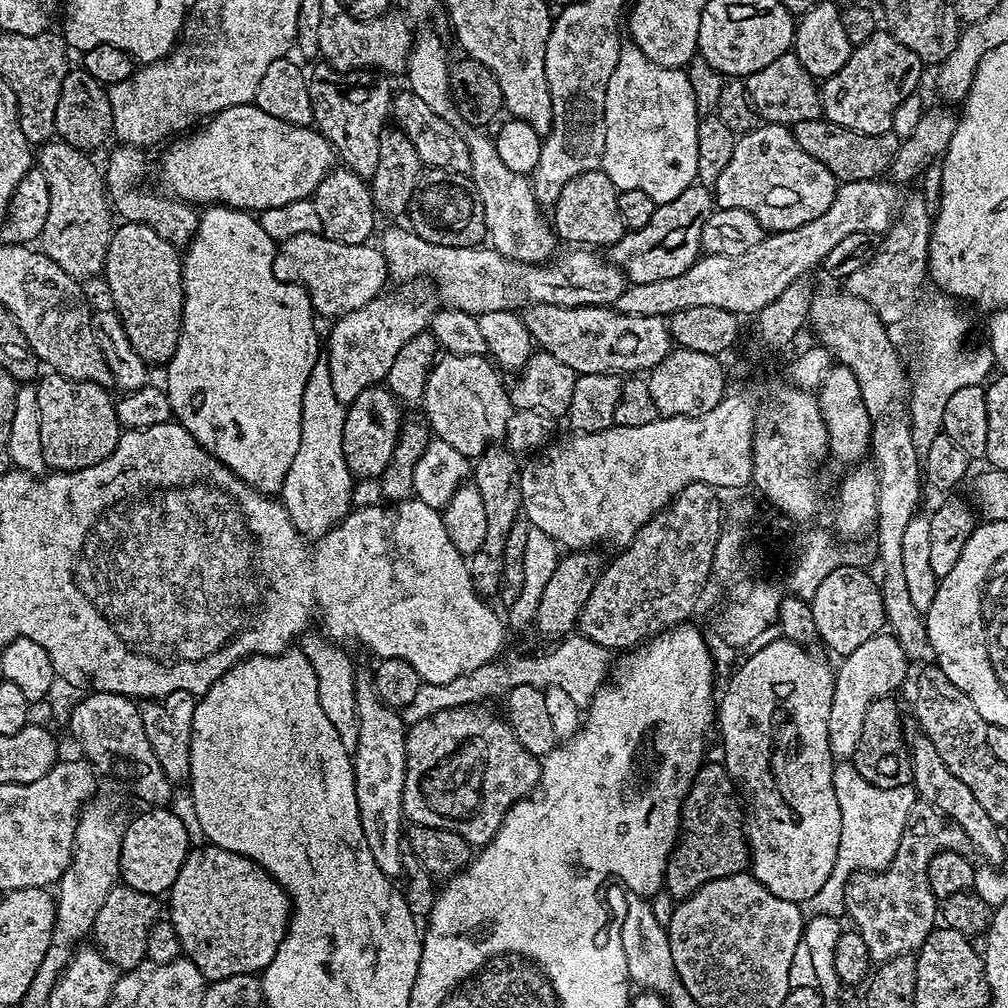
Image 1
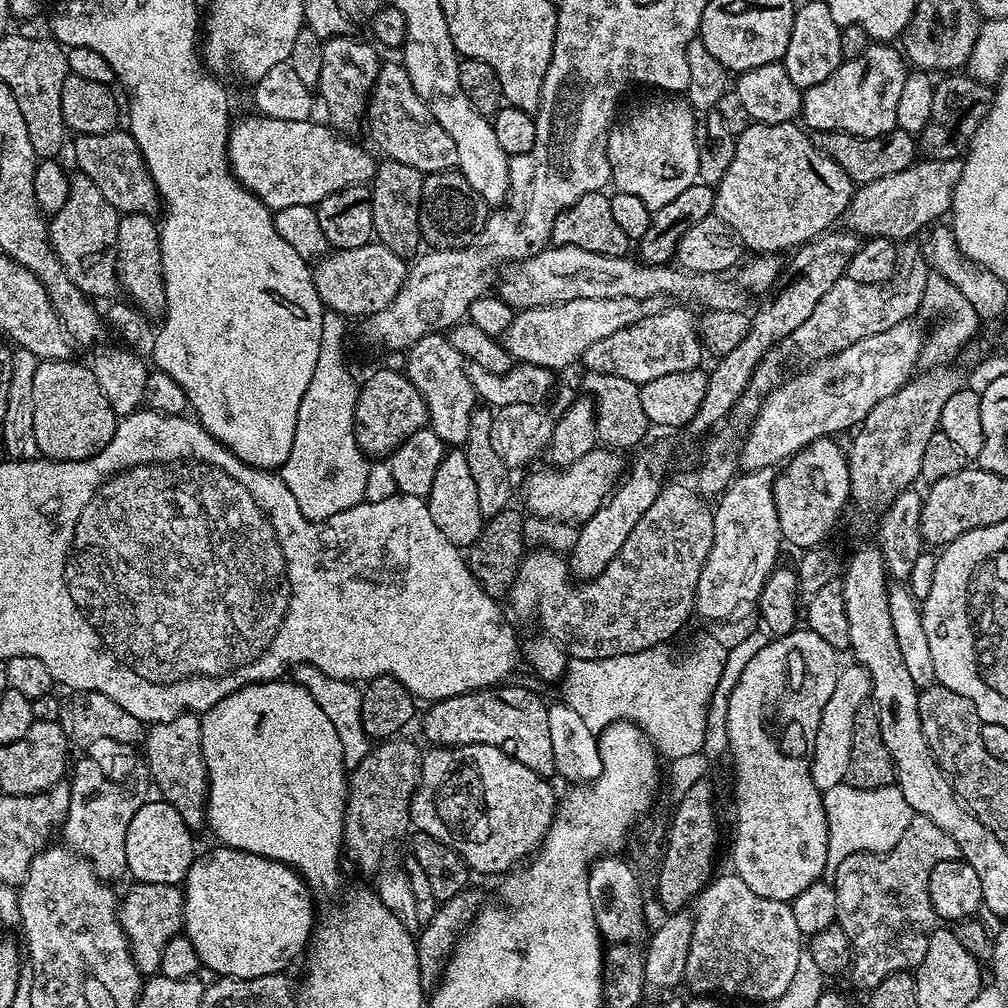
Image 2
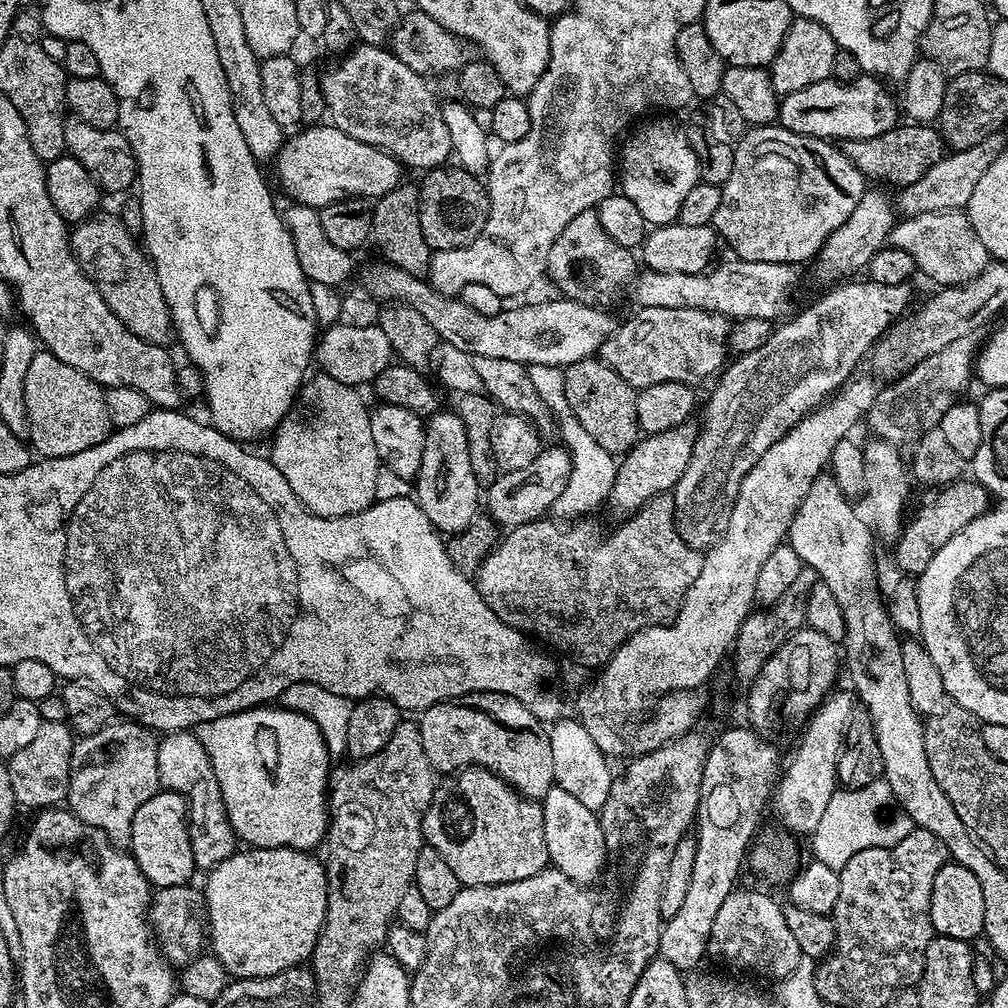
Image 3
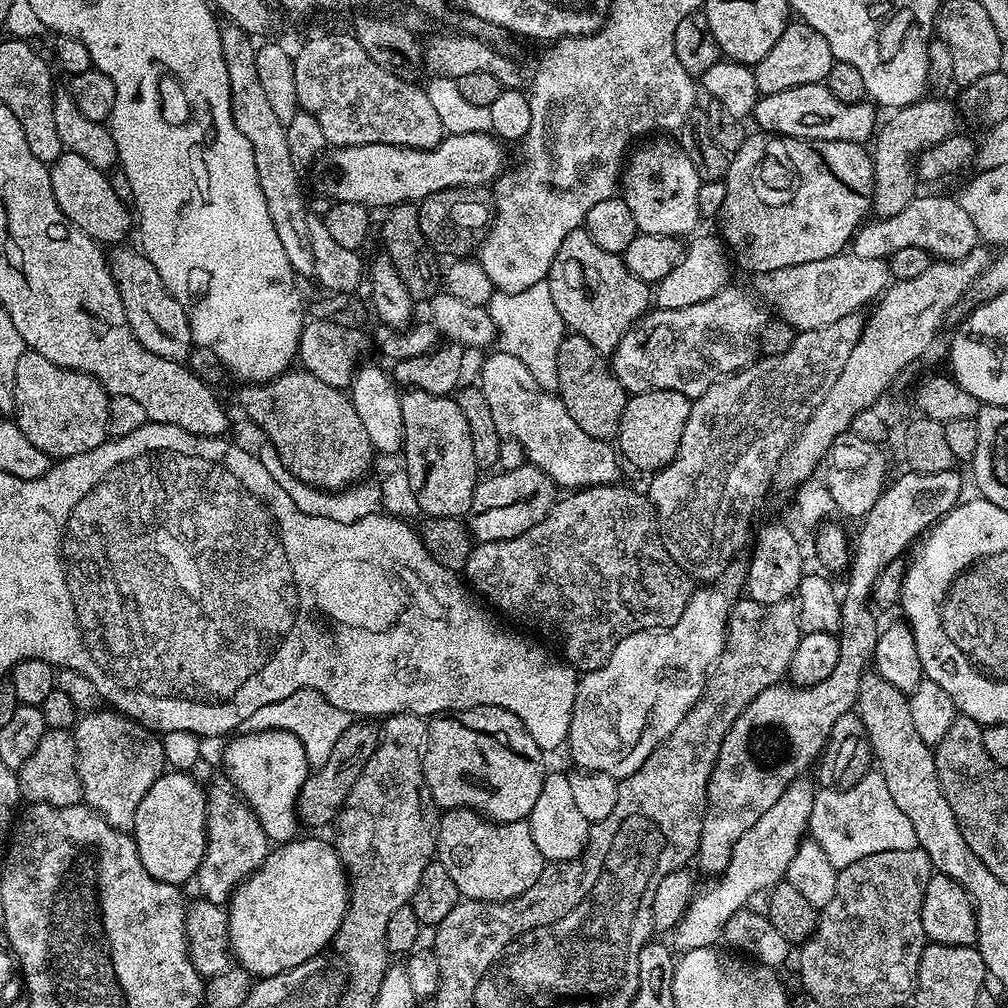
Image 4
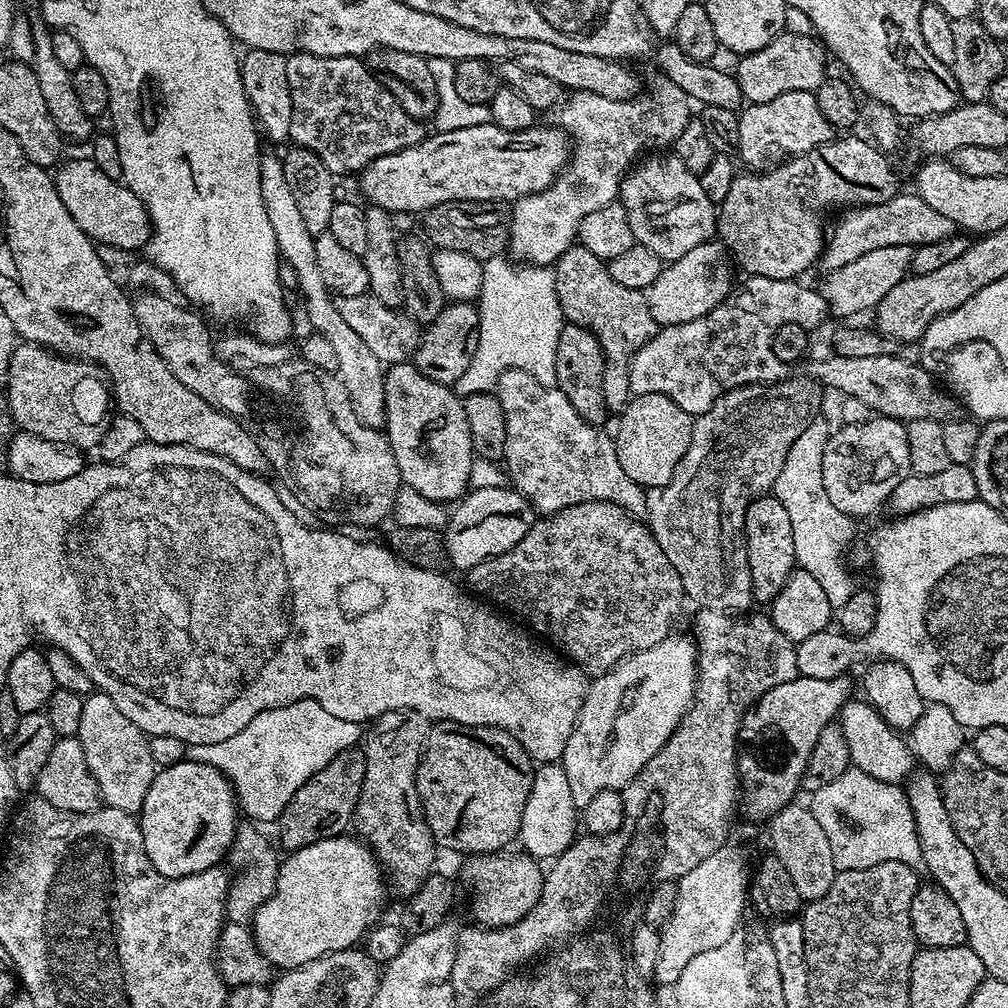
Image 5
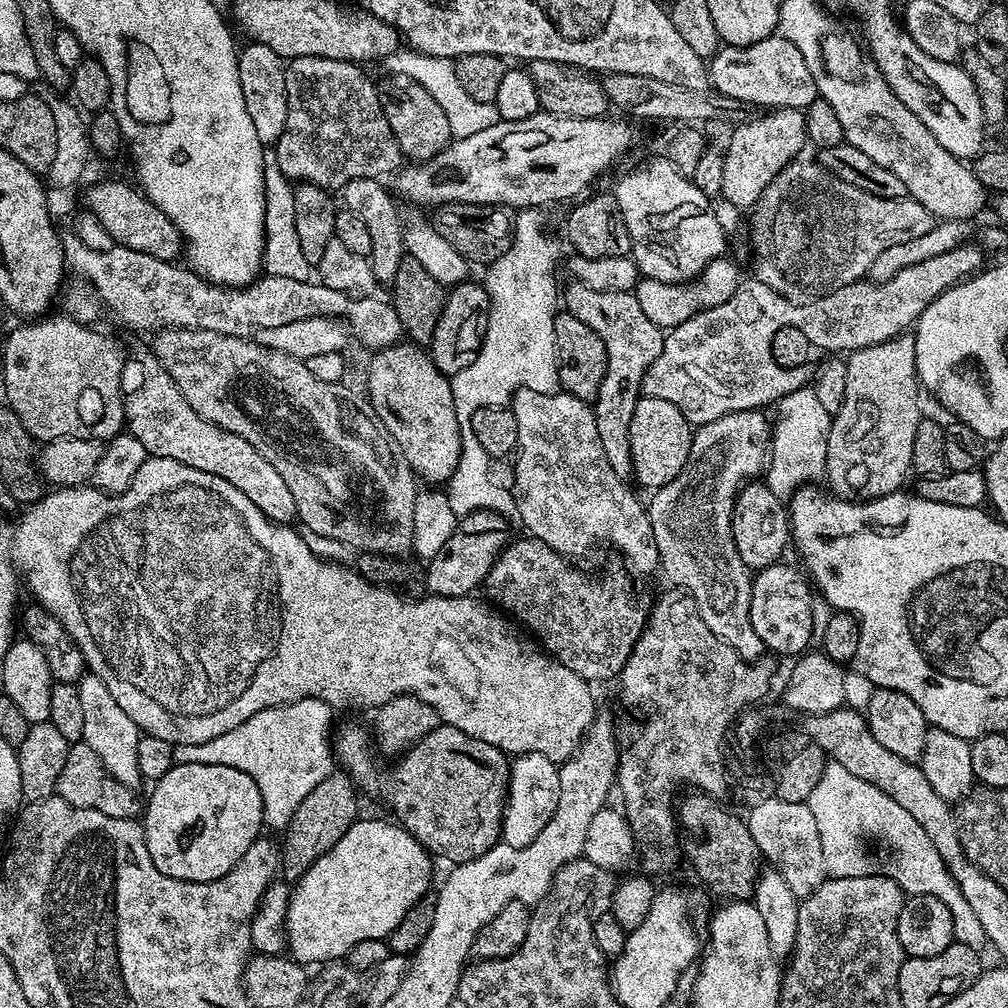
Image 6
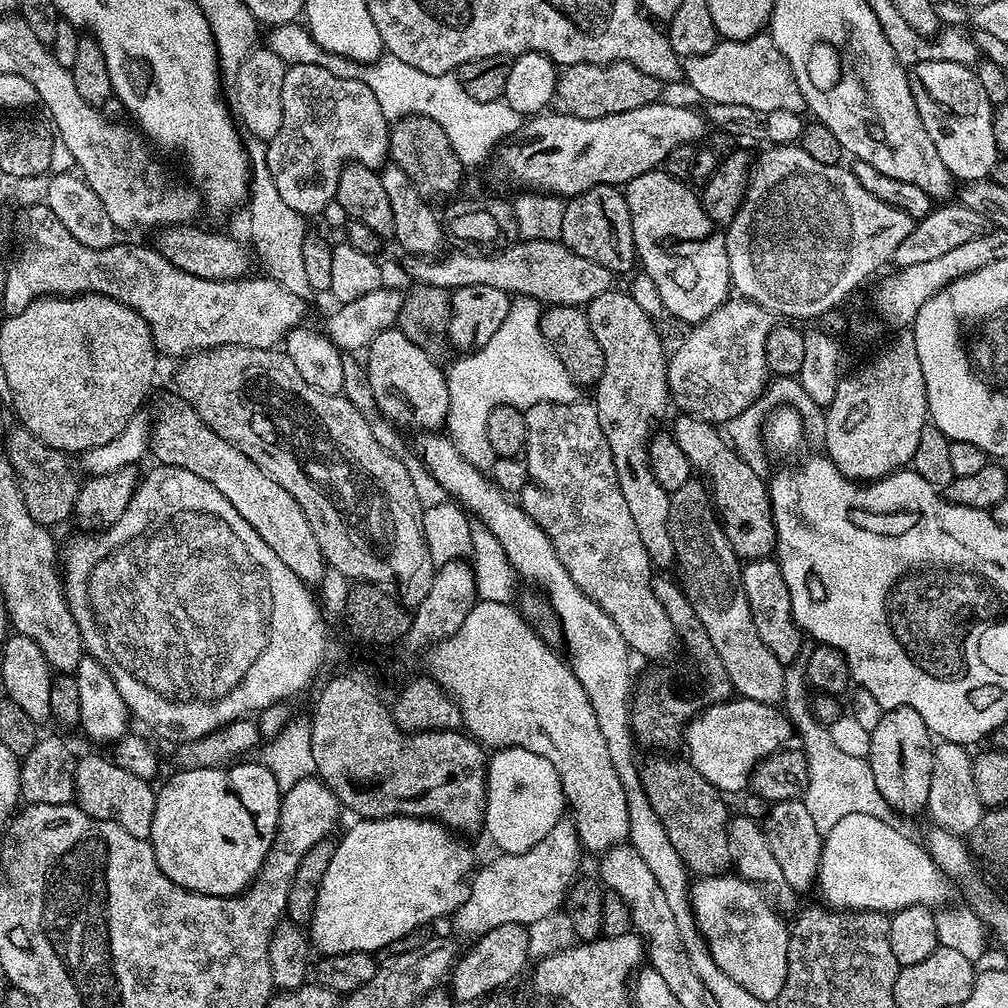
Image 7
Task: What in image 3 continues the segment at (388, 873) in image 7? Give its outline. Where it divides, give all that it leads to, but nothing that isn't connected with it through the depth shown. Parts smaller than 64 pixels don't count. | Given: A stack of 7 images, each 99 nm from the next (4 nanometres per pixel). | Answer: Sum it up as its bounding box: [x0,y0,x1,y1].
[202,846,328,980]

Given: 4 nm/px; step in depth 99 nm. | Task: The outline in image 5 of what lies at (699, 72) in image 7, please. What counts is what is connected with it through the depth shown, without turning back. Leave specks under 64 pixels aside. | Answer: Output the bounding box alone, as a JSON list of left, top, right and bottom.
[734,30,826,104]

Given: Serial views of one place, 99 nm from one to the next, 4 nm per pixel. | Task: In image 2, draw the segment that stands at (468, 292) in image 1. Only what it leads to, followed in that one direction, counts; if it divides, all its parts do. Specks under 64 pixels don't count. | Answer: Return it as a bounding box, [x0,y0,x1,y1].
[498,246,741,310]

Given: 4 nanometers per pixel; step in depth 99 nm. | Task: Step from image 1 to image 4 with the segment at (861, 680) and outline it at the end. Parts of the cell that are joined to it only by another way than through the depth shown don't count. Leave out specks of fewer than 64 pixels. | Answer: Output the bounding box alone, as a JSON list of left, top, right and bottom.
[674,778,814,953]

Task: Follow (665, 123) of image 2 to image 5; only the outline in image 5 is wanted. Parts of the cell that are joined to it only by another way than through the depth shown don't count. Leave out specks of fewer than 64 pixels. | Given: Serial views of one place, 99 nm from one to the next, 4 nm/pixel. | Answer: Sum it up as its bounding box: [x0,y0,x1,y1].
[618,154,717,262]

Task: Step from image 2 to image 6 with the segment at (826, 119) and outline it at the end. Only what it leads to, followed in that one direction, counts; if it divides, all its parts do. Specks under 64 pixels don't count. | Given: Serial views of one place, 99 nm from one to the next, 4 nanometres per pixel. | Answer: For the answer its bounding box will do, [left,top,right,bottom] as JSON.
[720,108,806,210]

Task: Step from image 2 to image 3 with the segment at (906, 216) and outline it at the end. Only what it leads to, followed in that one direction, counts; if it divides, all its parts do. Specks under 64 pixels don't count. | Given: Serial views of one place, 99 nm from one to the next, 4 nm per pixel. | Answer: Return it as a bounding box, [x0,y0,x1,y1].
[894,132,1006,217]

